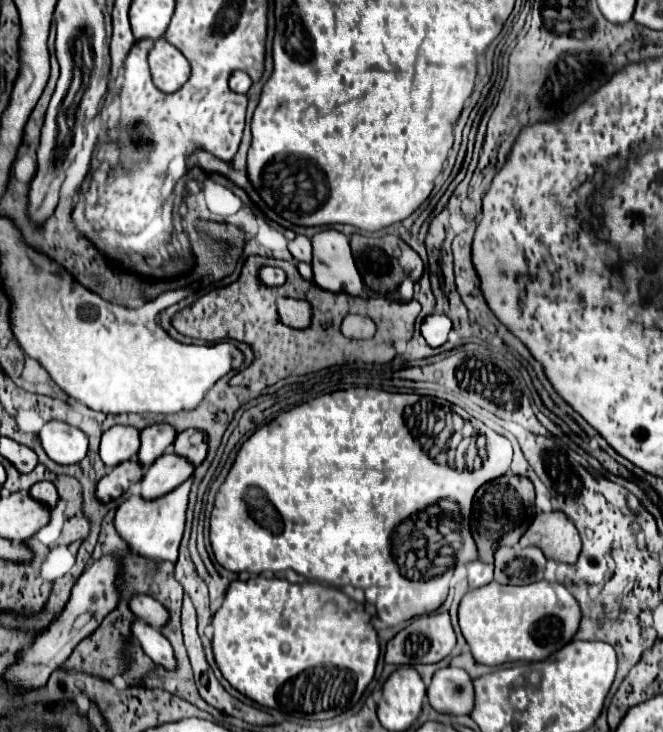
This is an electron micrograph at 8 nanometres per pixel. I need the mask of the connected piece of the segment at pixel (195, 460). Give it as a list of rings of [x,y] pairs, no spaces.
[[[199,430],[179,432],[173,442],[173,452],[181,458],[187,458],[191,464],[199,466],[207,456],[207,436]]]

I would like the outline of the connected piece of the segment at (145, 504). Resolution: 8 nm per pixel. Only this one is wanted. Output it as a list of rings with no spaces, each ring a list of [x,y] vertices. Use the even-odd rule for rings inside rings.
[[[191,478],[185,480],[173,492],[157,500],[141,500],[139,494],[133,494],[117,508],[115,530],[133,554],[143,556],[143,558],[163,560],[163,562],[177,562],[177,550],[179,550],[179,542],[185,528],[189,488],[191,488]]]

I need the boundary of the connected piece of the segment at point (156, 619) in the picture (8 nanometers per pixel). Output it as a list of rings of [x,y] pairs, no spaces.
[[[147,594],[131,596],[129,608],[137,618],[153,624],[155,628],[161,628],[161,624],[165,624],[165,620],[169,620],[169,612],[165,612],[165,608]]]

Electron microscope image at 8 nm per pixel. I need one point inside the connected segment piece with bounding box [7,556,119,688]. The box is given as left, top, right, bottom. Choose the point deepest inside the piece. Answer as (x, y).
(94, 595)

